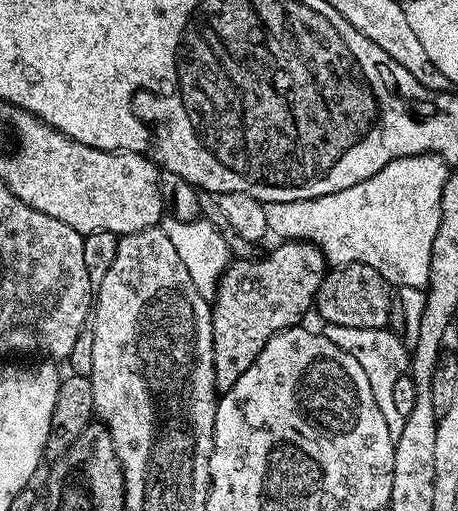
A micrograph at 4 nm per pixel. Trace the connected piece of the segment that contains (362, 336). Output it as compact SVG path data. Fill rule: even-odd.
M324 324L321 329L323 337L331 343L335 343L343 351L347 351L349 355L357 363L359 367L366 372L367 381L371 384L371 393L375 398L376 406L383 414L386 420L387 431L390 432L391 439L397 441L403 433L403 417L396 410L395 401L392 398L397 379L403 377L409 369L411 357L408 346L403 345L402 341L391 332L390 328L359 328L359 327L342 327L338 324Z

